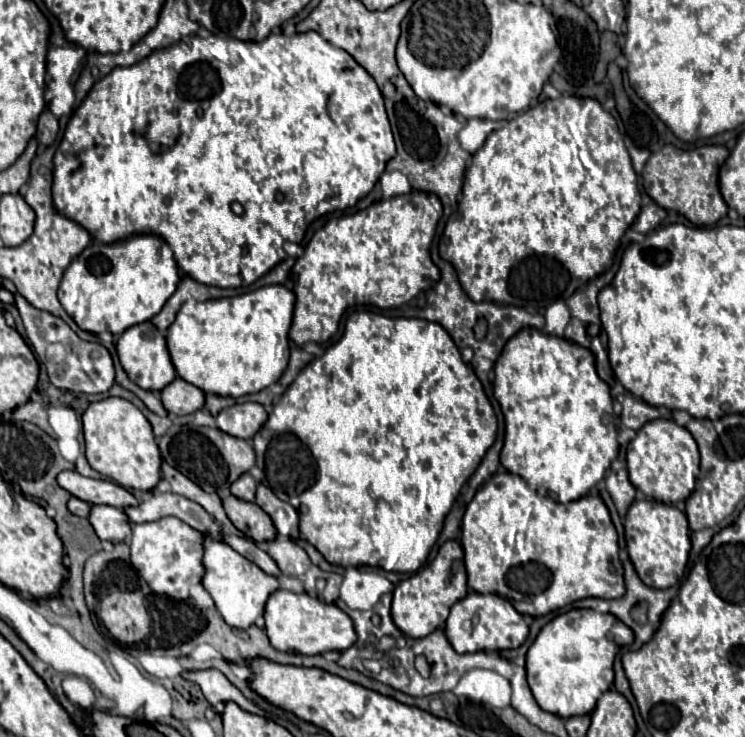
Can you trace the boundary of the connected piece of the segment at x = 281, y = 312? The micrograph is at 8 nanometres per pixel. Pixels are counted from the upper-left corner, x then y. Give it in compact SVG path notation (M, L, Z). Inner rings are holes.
M276 284L234 298L186 302L166 336L178 376L204 392L232 398L254 394L274 384L288 366L288 330L294 300L294 292Z

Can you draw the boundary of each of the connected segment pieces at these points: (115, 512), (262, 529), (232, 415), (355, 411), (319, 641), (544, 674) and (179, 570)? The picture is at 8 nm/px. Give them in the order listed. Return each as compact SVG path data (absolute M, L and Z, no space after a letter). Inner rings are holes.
M92 506L88 520L94 526L98 538L106 542L124 542L132 530L126 512L114 506Z
M228 496L222 500L226 506L226 514L232 520L232 524L244 532L254 542L268 542L276 538L276 528L270 520L270 516L252 502L242 502L234 496Z
M244 402L244 404L234 404L230 408L224 408L216 416L216 426L242 440L252 440L252 436L264 426L268 414L262 408L262 404L256 402Z
M362 310L362 312L354 312L354 314L348 316L342 340L336 342L334 346L330 346L320 358L312 360L312 362L296 376L296 380L294 380L294 382L288 386L288 390L282 394L280 402L274 406L274 410L272 410L268 422L266 422L266 428L272 430L272 436L270 436L270 438L264 438L260 432L254 436L256 466L264 472L266 482L270 482L270 486L278 486L278 490L282 490L282 486L294 486L294 482L302 482L302 488L304 488L302 494L300 494L300 492L278 492L278 490L276 490L274 494L276 494L280 500L292 504L294 508L298 508L298 498L302 498L300 508L298 508L300 532L302 532L302 536L304 536L310 544L316 546L316 550L318 550L330 564L344 566L344 568L348 568L348 566L380 566L380 568L392 570L392 572L416 572L416 570L420 570L420 568L424 566L424 562L426 562L426 558L428 558L428 554L430 554L430 550L432 550L432 546L434 546L434 542L436 542L436 538L438 538L438 534L440 534L440 530L442 530L444 518L446 518L446 514L450 512L450 508L452 508L452 504L454 504L456 497L459 495L460 489L466 484L468 478L474 474L474 470L478 468L478 464L480 464L480 460L484 458L486 450L494 444L494 438L496 438L496 414L494 414L494 408L492 408L492 404L488 402L488 398L486 398L486 394L484 394L484 388L482 388L478 376L476 376L474 370L462 360L458 346L454 344L454 340L450 338L450 334L448 334L442 326L438 326L436 322L430 322L430 320L420 320L420 318L388 318L388 316L382 316L382 314L374 314L374 312Z
M278 588L268 596L264 608L264 630L270 644L280 652L298 652L304 656L316 656L328 650L346 650L356 642L356 632L350 616L334 604L326 604L308 594L296 594Z
M568 610L554 620L550 620L540 634L536 636L534 644L530 646L526 654L526 672L528 672L528 684L532 690L532 696L536 698L538 706L546 712L552 712L560 718L570 716L582 716L590 714L596 706L596 700L600 694L604 694L612 682L614 682L614 670L612 662L620 646L630 644L634 640L634 632L618 620L614 614L600 614L596 610Z
M160 518L156 522L142 522L134 524L132 536L132 566L138 574L148 582L148 586L158 592L166 594L176 600L186 600L188 590L192 584L198 584L204 570L202 570L202 540L204 536L192 530L178 518Z

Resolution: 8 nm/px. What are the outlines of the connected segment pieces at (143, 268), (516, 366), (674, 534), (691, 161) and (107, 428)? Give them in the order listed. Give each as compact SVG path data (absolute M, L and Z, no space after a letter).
M132 234L114 244L92 242L82 254L78 254L64 272L58 290L58 300L62 302L68 316L78 324L78 328L92 334L112 332L116 336L134 324L142 324L154 318L162 310L166 300L174 294L178 280L180 280L178 264L164 238L156 234Z
M524 328L520 330L518 334L514 334L514 338L510 338L510 342L504 346L496 366L494 366L494 396L496 400L500 402L502 406L502 412L504 412L504 420L506 420L506 438L504 438L504 448L500 452L500 462L502 466L512 472L512 474L518 474L522 476L530 488L536 488L540 494L552 494L558 502L570 502L570 500L576 500L576 498L582 498L590 492L592 486L596 486L606 470L610 468L612 460L618 456L618 440L616 440L616 434L618 434L618 416L614 416L614 410L612 410L612 394L610 394L610 388L606 382L600 380L598 372L596 372L596 360L594 360L594 354L580 346L580 344L574 344L566 338L558 338L558 336L550 336L550 334L544 334L536 328Z
M638 500L628 508L626 514L626 546L638 576L646 586L670 588L680 582L686 570L688 552L690 552L690 528L686 514L676 506L656 502L656 500Z
M666 144L658 152L651 153L642 172L642 186L658 206L680 212L692 224L712 226L728 212L728 206L718 190L718 170L726 158L728 150L724 146L702 146L686 152Z
M124 398L92 402L82 414L88 464L128 490L150 490L160 480L160 450L144 414Z

